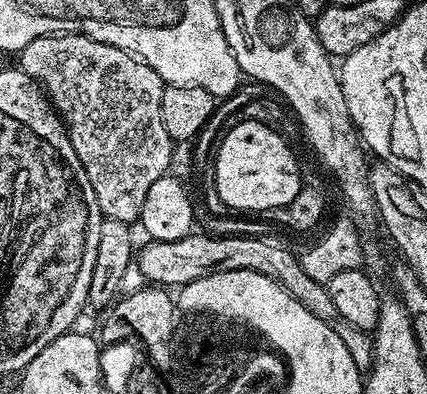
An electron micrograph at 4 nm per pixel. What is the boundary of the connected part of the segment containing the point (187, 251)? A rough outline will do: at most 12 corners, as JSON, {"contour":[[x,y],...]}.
{"contour":[[191,234],[150,240],[140,274],[174,290],[224,270],[272,278],[340,334],[359,370],[374,341],[329,287],[274,238]]}

